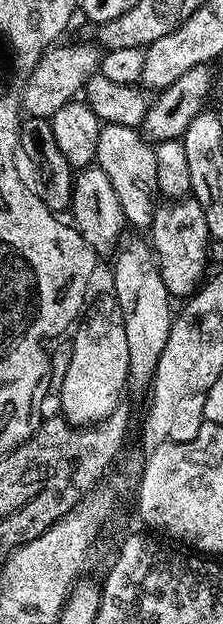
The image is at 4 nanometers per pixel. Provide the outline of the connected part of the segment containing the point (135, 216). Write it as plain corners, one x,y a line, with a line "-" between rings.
102,124
94,159
97,167
102,168
108,178
112,178
112,187
116,189
116,198
120,198
127,225
142,230
149,229
160,203
154,144
139,129
119,124

